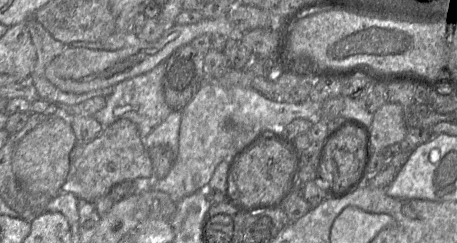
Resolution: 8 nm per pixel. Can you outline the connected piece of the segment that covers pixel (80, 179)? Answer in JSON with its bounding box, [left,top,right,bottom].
[62,119,153,202]

